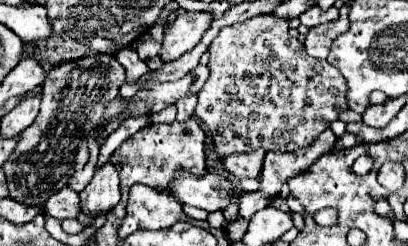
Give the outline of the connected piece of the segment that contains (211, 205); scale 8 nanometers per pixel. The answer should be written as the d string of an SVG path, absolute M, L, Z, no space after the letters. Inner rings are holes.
M177 173L165 191L181 203L211 213L217 209L225 209L229 205L233 189L241 191L237 183L231 183L217 173L205 173L203 177L193 177L191 173Z

